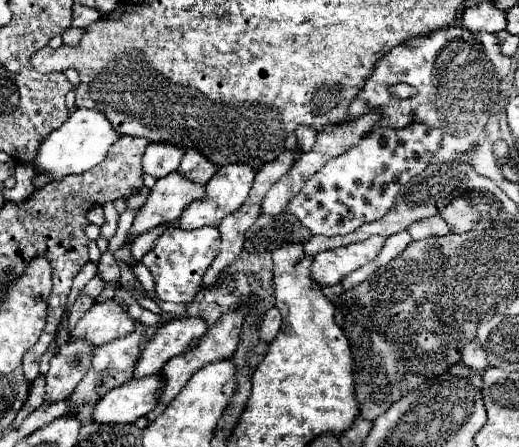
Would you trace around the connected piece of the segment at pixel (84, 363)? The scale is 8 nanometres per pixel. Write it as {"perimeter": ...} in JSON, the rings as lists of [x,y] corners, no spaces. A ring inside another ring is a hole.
{"perimeter":[[[69,341],[51,359],[51,367],[47,373],[45,401],[61,401],[67,399],[73,387],[87,373],[91,363],[93,345],[87,341]]]}

